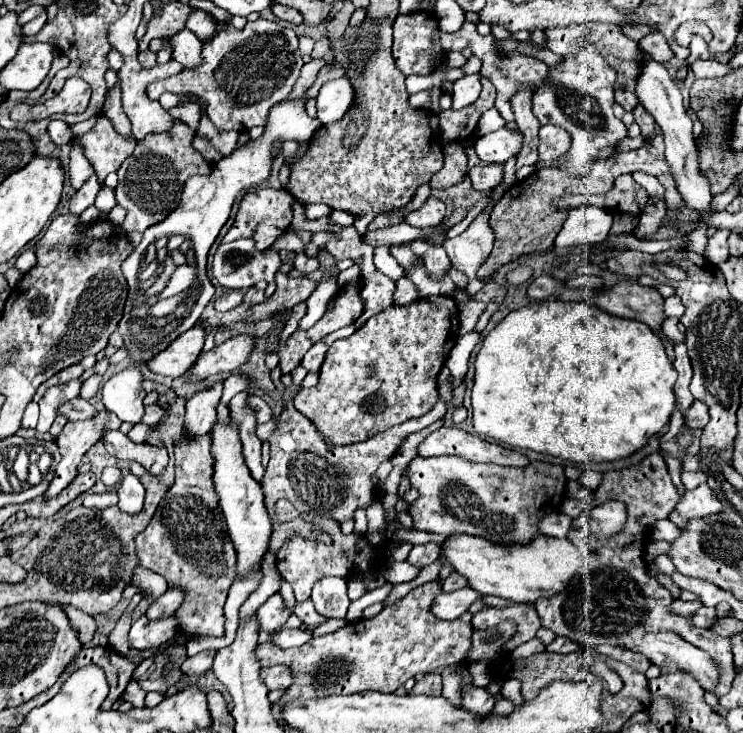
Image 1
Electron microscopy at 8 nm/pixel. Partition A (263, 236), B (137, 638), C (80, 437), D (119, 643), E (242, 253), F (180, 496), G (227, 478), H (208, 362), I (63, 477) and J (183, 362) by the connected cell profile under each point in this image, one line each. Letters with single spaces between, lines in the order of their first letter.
A
B
C I
D
E
F
G
H
J

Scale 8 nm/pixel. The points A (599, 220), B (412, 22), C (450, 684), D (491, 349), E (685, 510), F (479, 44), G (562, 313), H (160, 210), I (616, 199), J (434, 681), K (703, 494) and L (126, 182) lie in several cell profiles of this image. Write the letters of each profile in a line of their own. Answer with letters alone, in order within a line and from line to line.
A
B
C
D G
E K
F
H L
I
J

